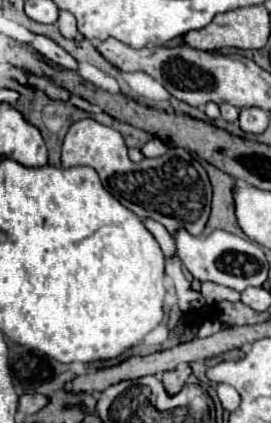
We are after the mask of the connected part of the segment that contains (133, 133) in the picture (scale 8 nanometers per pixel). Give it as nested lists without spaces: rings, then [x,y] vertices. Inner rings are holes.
[[[114,120],[114,128],[118,128],[118,132],[124,136],[128,148],[142,148],[142,146],[150,140],[148,132],[140,130],[140,128],[134,128],[134,126],[130,126],[130,124],[118,122],[118,120]]]

